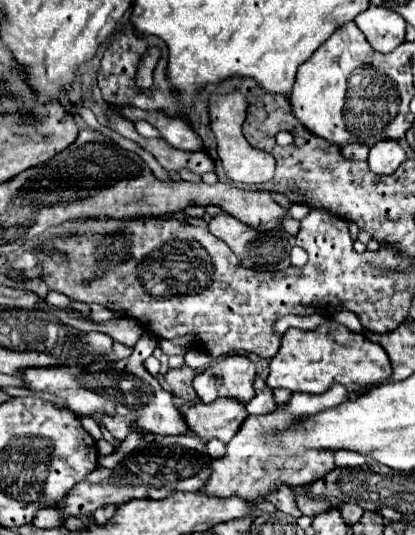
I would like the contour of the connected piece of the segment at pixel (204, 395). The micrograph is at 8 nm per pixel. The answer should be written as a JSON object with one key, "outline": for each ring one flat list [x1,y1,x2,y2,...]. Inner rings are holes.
{"outline":[[225,356,217,358,195,376,193,388,203,402,213,402,217,398,233,398,239,402,249,402,255,396,255,364,247,356]]}

